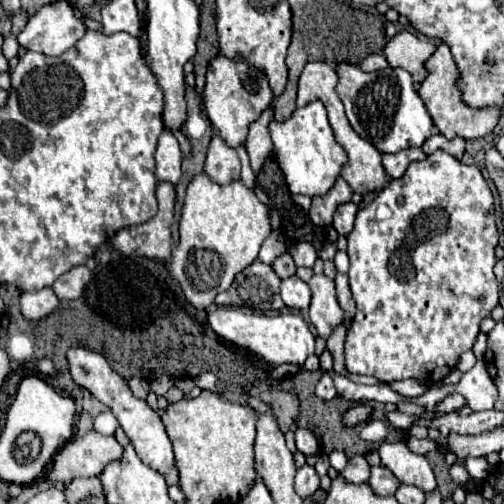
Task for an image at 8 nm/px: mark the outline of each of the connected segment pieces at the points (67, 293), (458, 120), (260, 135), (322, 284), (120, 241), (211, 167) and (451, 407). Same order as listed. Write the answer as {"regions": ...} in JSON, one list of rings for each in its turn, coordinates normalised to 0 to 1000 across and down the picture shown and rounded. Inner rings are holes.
{"regions":[[[[159,526],[115,550],[115,558],[103,565],[115,593],[155,593],[167,581],[171,562],[179,558],[183,542],[175,530]]],[[[869,89],[865,105],[845,121],[845,137],[849,149],[845,157],[833,165],[829,173],[829,188],[837,192],[865,256],[885,272],[885,276],[901,276],[901,272],[917,272],[917,276],[956,276],[960,268],[976,264],[988,232],[992,232],[992,216],[988,212],[968,212],[968,216],[937,216],[925,212],[913,196],[913,181],[905,177],[905,157],[909,157],[909,141],[897,117],[897,105],[889,97],[889,89]]],[[[536,208],[528,220],[520,220],[516,236],[496,248],[496,264],[492,264],[492,276],[488,276],[488,300],[496,308],[496,327],[500,327],[504,343],[516,339],[520,323],[528,319],[532,304],[540,300],[536,256],[532,256],[540,232],[544,232],[544,212]]],[[[623,546],[611,558],[619,573],[619,601],[615,601],[615,637],[631,657],[631,669],[651,673],[659,657],[679,645],[683,617],[671,605],[663,558],[647,546]]],[[[313,363],[310,375],[313,391],[313,423],[286,446],[242,454],[222,474],[226,494],[246,506],[278,502],[294,514],[333,518],[341,502],[341,474],[337,474],[337,446],[345,431],[345,371],[337,363]]],[[[429,264],[409,304],[405,343],[421,359],[433,359],[433,367],[452,367],[456,359],[476,355],[476,315],[468,308],[468,296],[452,292]]],[[[897,780],[865,812],[881,819],[897,819],[897,815],[913,815],[921,804],[925,804],[925,792],[917,788],[917,780]]]]}

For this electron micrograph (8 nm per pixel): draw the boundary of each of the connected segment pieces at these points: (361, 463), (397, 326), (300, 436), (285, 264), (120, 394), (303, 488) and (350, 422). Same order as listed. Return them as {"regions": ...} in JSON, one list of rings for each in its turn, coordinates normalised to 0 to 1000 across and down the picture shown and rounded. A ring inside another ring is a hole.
{"regions":[[[[702,903],[690,915],[690,927],[679,935],[679,946],[694,958],[726,958],[734,950],[734,923],[722,903]]],[[[865,300],[849,308],[841,319],[821,319],[806,335],[802,351],[778,355],[766,375],[746,383],[746,395],[730,411],[710,419],[702,454],[690,466],[690,510],[694,510],[690,554],[694,554],[694,573],[706,597],[706,625],[687,665],[687,732],[694,740],[738,744],[762,760],[778,760],[790,752],[825,752],[845,768],[857,760],[873,760],[905,728],[913,704],[937,692],[952,661],[956,633],[964,633],[976,621],[976,613],[988,605],[988,562],[976,538],[984,522],[984,506],[980,506],[984,486],[988,486],[988,454],[984,454],[984,431],[980,431],[980,391],[944,327],[921,327],[909,315],[901,315],[893,304]]],[[[587,851],[583,863],[587,863],[587,887],[595,899],[603,899],[607,907],[631,899],[631,871],[615,851]]],[[[575,502],[556,506],[556,510],[540,522],[540,530],[544,530],[544,538],[548,538],[548,546],[552,546],[556,554],[567,554],[567,550],[587,546],[587,522],[583,522],[583,514],[579,514]]],[[[139,688],[135,700],[131,700],[131,712],[135,712],[135,732],[139,732],[139,744],[143,752],[175,772],[194,796],[210,800],[222,819],[230,823],[234,839],[242,843],[242,851],[250,855],[258,879],[266,883],[274,907],[306,927],[310,935],[317,935],[325,942],[325,950],[333,954],[333,962],[353,962],[353,931],[345,923],[345,895],[341,895],[341,883],[337,883],[337,871],[329,867],[329,851],[321,843],[321,831],[317,823],[294,808],[290,796],[278,796],[262,784],[262,776],[254,772],[250,756],[218,728],[218,720],[210,716],[206,704],[190,700],[190,696],[179,696],[171,688]]],[[[603,923],[599,931],[591,931],[587,938],[587,978],[595,986],[615,986],[631,966],[635,966],[635,946],[623,935],[619,923]]],[[[698,808],[698,812],[690,812],[690,815],[683,819],[679,835],[683,835],[687,847],[702,847],[702,843],[710,843],[710,839],[730,835],[734,823],[738,823],[738,808]]]]}

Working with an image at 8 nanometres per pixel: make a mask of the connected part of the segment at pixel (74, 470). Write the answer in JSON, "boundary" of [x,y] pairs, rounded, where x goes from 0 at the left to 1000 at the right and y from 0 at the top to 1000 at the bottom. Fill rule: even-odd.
{"boundary":[[[171,859],[163,871],[139,871],[107,907],[95,950],[135,958],[147,946],[183,946],[202,938],[218,915],[242,907],[242,883],[226,863]]]}

